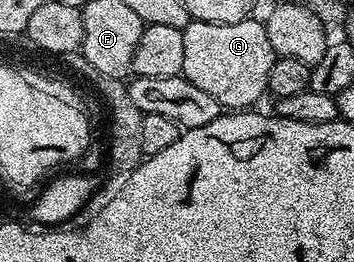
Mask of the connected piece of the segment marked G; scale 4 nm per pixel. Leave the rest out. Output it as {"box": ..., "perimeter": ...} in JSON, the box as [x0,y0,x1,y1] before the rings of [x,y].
{"box":[181,16,275,112],"perimeter":[[[251,16],[236,24],[212,24],[191,21],[182,31],[184,36],[184,68],[181,77],[187,78],[196,88],[208,92],[212,100],[230,112],[242,112],[267,93],[268,72],[275,60],[268,32],[257,17]]]}

